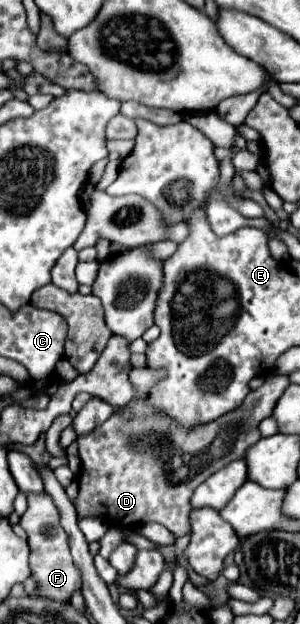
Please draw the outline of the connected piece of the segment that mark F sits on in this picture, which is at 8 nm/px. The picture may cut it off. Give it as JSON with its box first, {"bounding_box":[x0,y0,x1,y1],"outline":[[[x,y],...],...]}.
{"bounding_box":[19,494,81,604],"outline":[[[27,494],[27,502],[29,508],[21,516],[19,524],[27,532],[27,542],[31,548],[31,578],[37,584],[31,598],[45,598],[67,604],[71,596],[81,590],[81,572],[69,554],[69,538],[59,524],[59,514],[49,494]]]}

